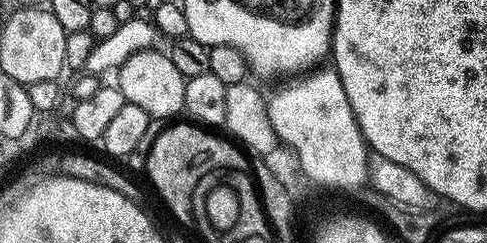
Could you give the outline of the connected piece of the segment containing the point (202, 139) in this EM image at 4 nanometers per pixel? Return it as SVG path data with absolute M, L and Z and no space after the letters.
M169 123L162 128L161 134L157 136L155 139L155 144L151 147L151 151L147 155L146 165L144 172L149 175L149 181L153 184L153 189L158 193L159 196L165 200L165 205L170 209L171 212L174 213L175 216L178 217L181 221L186 221L186 223L192 222L192 193L195 191L196 184L199 183L200 179L203 178L203 175L207 174L209 171L213 171L216 168L233 168L233 169L242 169L244 170L247 165L247 157L245 161L245 157L241 154L243 152L242 146L240 144L234 143L228 136L225 137L216 137L216 132L210 131L208 128L202 127L197 123L188 123L189 125L173 125L177 123Z

